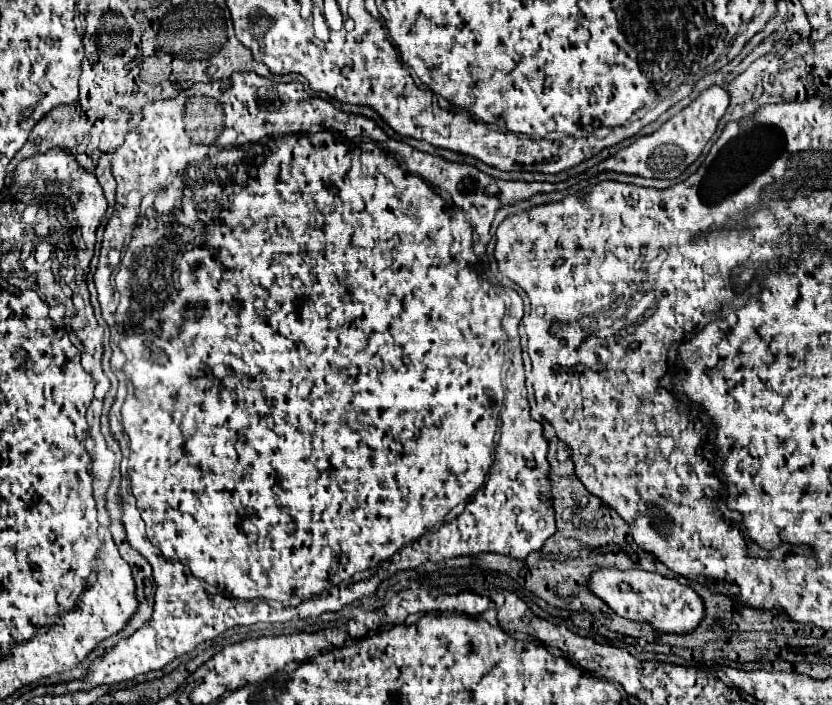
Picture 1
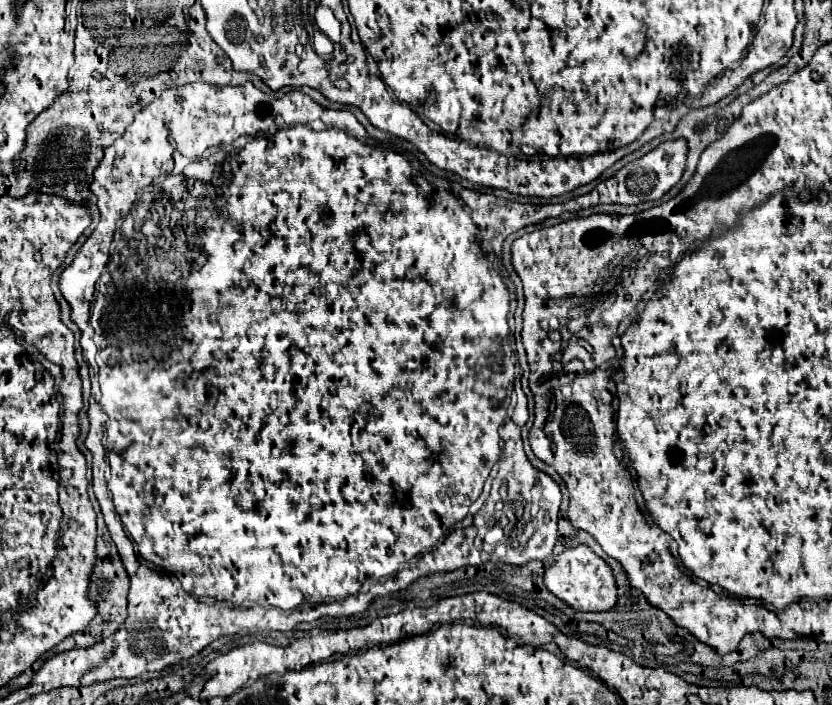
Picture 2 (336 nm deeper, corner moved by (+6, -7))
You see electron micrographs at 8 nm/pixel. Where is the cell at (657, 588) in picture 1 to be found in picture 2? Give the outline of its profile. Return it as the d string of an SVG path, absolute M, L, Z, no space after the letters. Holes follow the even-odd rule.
M576 546L558 554L554 564L544 574L544 584L556 598L564 600L574 610L604 612L610 610L618 600L618 586L610 566L602 558L598 558L588 546Z

